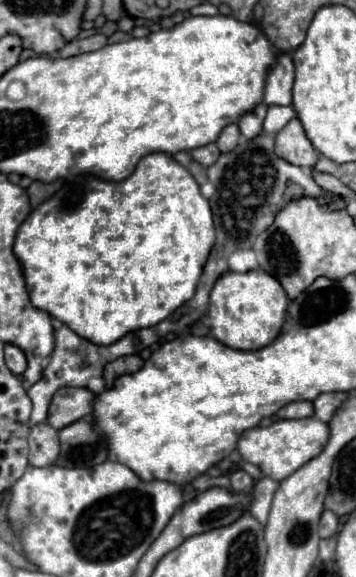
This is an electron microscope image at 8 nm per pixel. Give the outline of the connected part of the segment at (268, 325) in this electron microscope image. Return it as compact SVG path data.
M256 268L244 274L226 272L218 278L210 292L210 332L222 344L236 350L258 350L268 346L282 328L288 308L288 296L276 278Z

